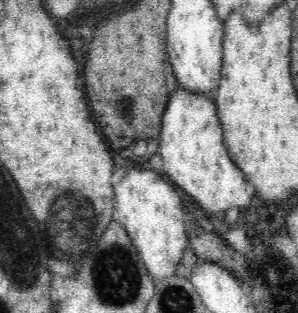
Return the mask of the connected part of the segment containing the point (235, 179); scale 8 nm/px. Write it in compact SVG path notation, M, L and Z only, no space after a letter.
M183 88L173 92L162 114L158 153L163 160L165 174L173 181L173 186L181 188L208 218L217 214L224 216L229 208L236 208L239 212L249 208L252 199L247 193L245 175L235 166L225 149L222 128L212 98L204 94L190 94L189 90Z

